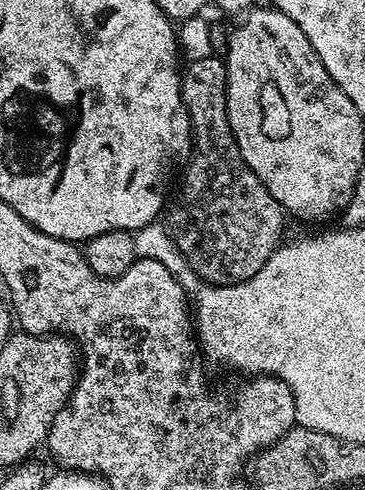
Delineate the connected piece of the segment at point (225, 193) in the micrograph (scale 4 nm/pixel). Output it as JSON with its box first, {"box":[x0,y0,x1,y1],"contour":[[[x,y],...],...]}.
{"box":[167,57,287,285],"contour":[[[210,57],[189,63],[186,68],[181,77],[181,96],[189,114],[189,125],[193,128],[193,145],[184,164],[186,167],[185,176],[181,179],[181,192],[173,208],[172,203],[168,208],[167,230],[183,253],[189,268],[201,280],[214,285],[242,283],[255,277],[255,273],[259,273],[259,269],[263,269],[277,248],[282,246],[281,234],[285,231],[287,213],[279,201],[267,193],[263,181],[255,177],[239,153],[227,113],[227,69],[224,58]]]}

